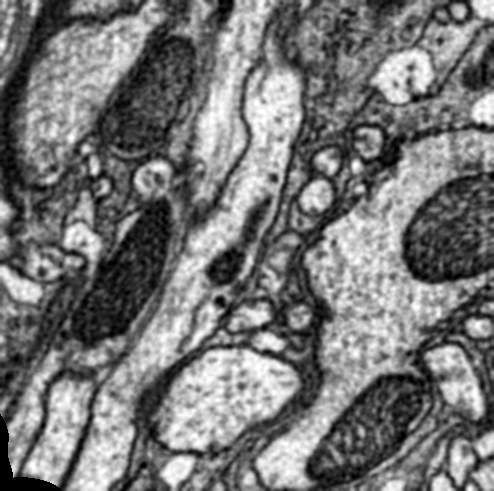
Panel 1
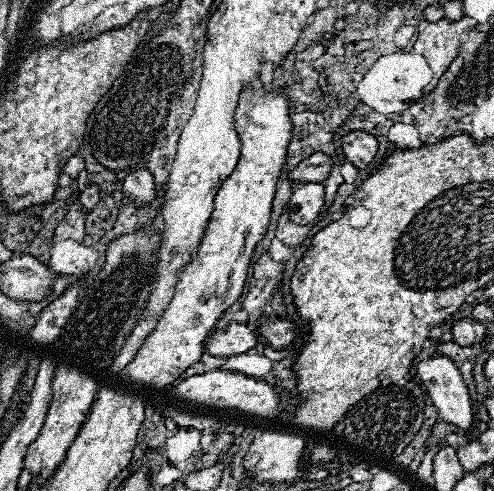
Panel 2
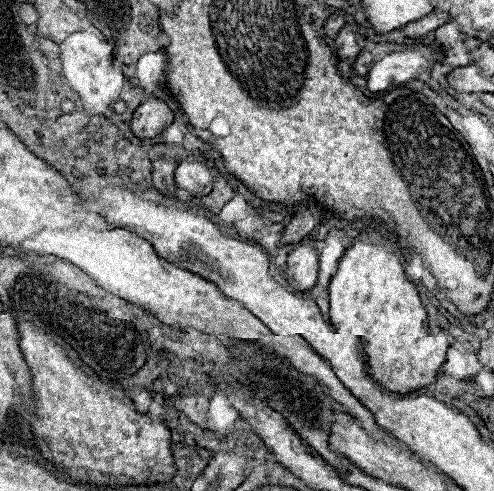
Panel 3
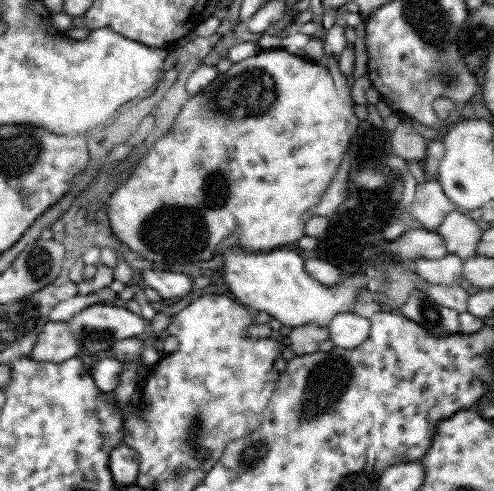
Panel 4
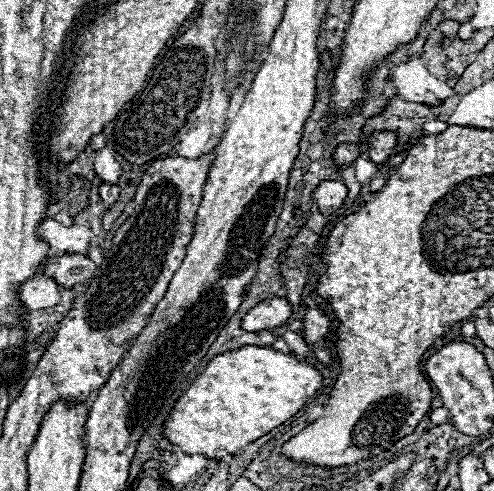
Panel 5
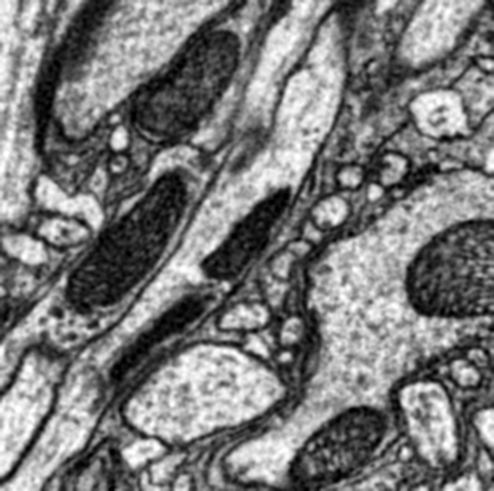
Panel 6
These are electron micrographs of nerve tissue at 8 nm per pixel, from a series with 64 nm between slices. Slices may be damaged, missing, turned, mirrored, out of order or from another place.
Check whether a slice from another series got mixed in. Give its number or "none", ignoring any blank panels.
4

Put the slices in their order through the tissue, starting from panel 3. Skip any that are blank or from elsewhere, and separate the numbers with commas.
3, 2, 1, 6, 5

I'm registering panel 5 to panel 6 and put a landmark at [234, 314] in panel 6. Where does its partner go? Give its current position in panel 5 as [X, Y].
[247, 315]

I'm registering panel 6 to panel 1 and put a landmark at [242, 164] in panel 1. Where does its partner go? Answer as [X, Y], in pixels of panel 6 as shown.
[258, 165]

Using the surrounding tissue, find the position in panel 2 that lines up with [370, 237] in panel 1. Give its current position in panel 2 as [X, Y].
[366, 245]

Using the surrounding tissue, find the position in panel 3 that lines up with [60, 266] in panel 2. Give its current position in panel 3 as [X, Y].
[229, 422]

